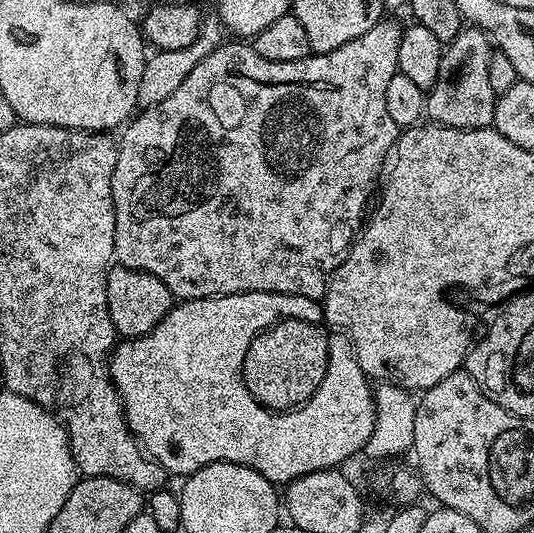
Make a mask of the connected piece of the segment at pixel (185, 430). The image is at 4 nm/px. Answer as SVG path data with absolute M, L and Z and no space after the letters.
M244 292L243 294L231 294L230 296L204 296L198 300L182 300L174 303L174 306L164 318L157 323L147 334L125 338L114 347L108 362L109 376L113 379L115 390L121 396L121 405L125 408L125 420L129 423L129 429L133 436L141 443L147 455L155 458L165 467L166 473L173 472L180 478L188 478L194 472L208 464L242 464L267 478L275 486L288 486L292 480L303 478L312 472L337 468L341 466L348 456L360 453L366 442L371 438L372 428L376 420L376 402L374 400L374 389L371 387L370 377L359 366L356 356L353 355L353 345L350 344L348 336L344 334L330 335L329 341L333 347L333 368L329 368L329 380L325 380L325 388L317 392L317 400L305 408L305 412L297 412L297 416L290 414L284 416L281 412L275 412L265 407L260 399L256 400L254 389L248 388L243 382L243 354L247 354L247 345L251 343L253 332L261 328L261 324L269 324L273 316L285 316L291 311L291 297L278 292Z

